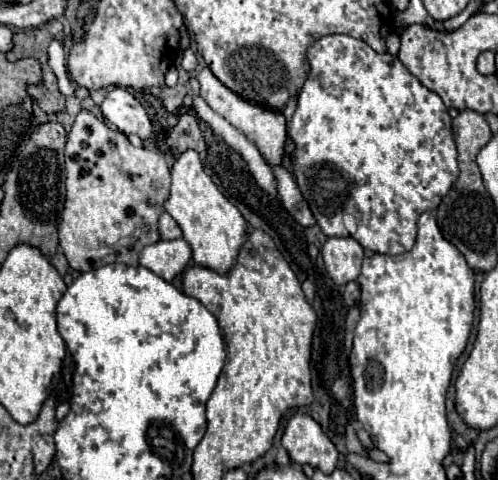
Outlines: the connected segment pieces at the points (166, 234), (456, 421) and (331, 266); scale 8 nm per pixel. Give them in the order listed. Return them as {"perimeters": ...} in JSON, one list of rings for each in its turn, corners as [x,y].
{"perimeters":[[[[162,212],[160,226],[158,228],[160,228],[160,238],[162,240],[174,240],[174,238],[180,238],[182,236],[180,226],[176,224],[176,220],[168,212]]],[[[450,386],[448,400],[446,400],[446,410],[448,410],[448,422],[450,422],[452,430],[456,432],[456,444],[458,444],[458,448],[464,450],[468,444],[474,442],[474,438],[476,438],[478,432],[472,430],[472,428],[468,428],[468,426],[460,420],[460,416],[456,414],[456,410],[454,410],[454,386]]],[[[328,238],[322,246],[322,258],[334,284],[348,284],[360,274],[364,248],[354,238]]]]}

